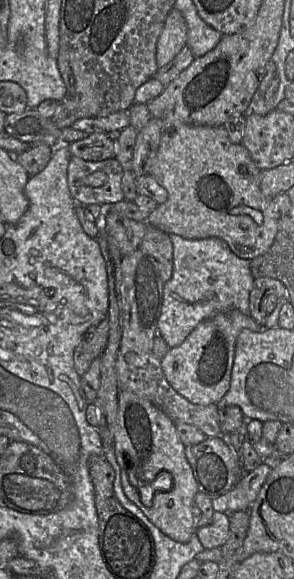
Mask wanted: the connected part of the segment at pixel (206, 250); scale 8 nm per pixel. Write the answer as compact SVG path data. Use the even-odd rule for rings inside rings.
M175 234L169 235L173 245L173 272L163 287L161 313L158 319L158 336L164 339L169 348L182 344L201 322L219 313L239 310L250 316L249 295L255 280L251 273L250 261L235 255L223 240L216 237L186 239Z

